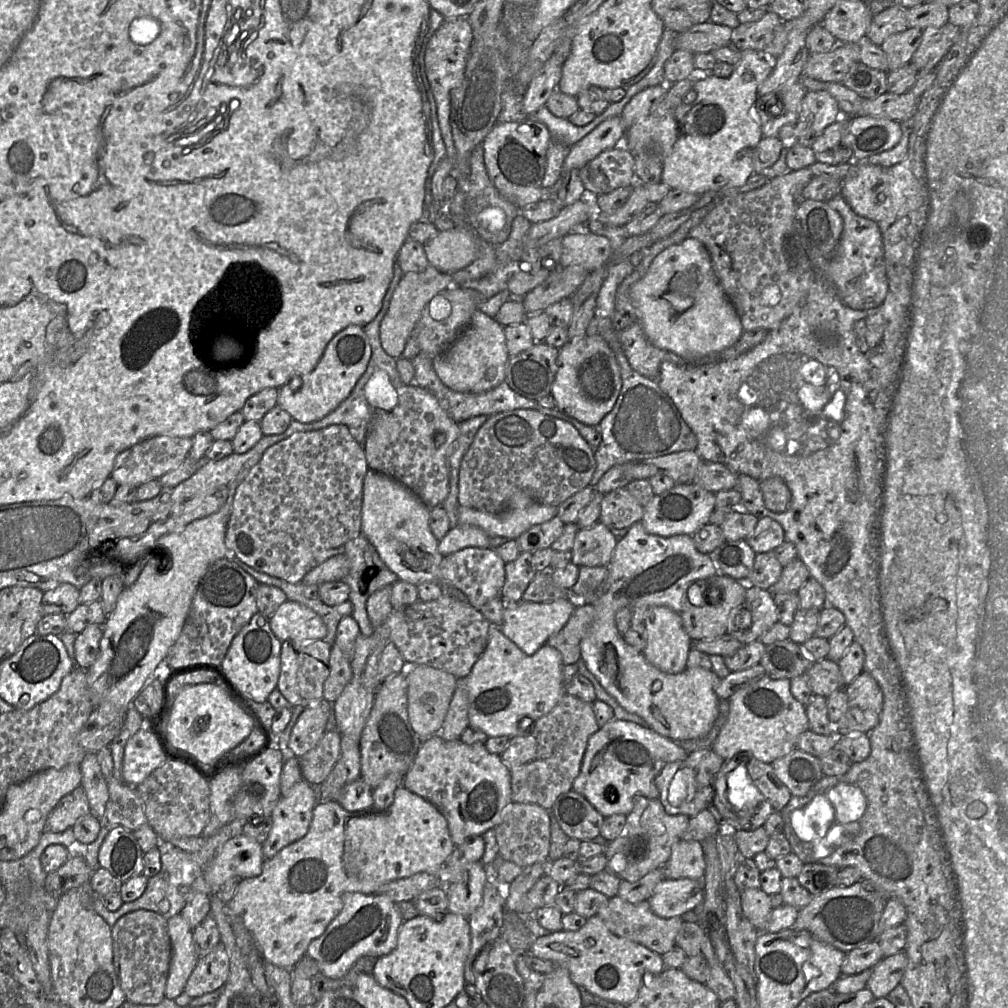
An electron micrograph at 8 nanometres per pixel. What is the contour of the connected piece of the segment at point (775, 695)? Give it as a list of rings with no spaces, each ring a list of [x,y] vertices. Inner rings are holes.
[[[767,675],[748,686],[736,691],[729,699],[729,715],[715,739],[711,749],[722,759],[729,760],[739,753],[750,753],[753,757],[765,764],[791,753],[796,748],[799,735],[808,730],[806,707],[799,703],[790,692],[790,680],[771,679]]]

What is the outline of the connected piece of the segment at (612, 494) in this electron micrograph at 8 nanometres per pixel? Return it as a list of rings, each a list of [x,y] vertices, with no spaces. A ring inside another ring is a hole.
[[[617,488],[604,494],[600,506],[600,522],[609,529],[629,528],[640,522],[643,506],[626,488]]]

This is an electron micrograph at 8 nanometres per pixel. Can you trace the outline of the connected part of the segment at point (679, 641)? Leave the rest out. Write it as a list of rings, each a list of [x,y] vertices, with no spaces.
[[[652,606],[647,609],[643,624],[646,631],[645,659],[658,670],[677,674],[687,668],[687,659],[693,641],[684,630],[680,613],[665,606]]]

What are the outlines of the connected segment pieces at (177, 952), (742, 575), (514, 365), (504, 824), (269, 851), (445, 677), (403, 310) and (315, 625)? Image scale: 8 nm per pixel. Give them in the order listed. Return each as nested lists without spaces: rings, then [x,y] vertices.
[[[182,915],[168,919],[171,941],[171,961],[165,988],[165,998],[174,1000],[183,991],[199,960],[193,942],[193,929]]]
[[[725,540],[708,555],[719,574],[745,583],[756,553],[745,540]]]
[[[544,341],[508,358],[506,382],[517,394],[533,401],[551,395],[559,349]]]
[[[510,802],[501,813],[500,823],[494,827],[498,843],[498,855],[505,861],[526,868],[549,860],[550,817],[546,809],[532,803]]]
[[[304,779],[280,797],[270,815],[272,826],[268,838],[262,843],[264,860],[307,834],[318,802],[318,791]]]
[[[427,665],[409,666],[405,672],[408,689],[408,717],[414,732],[422,739],[439,734],[448,712],[458,678]]]
[[[428,267],[421,272],[405,273],[395,288],[388,311],[380,324],[380,342],[383,350],[395,360],[401,358],[405,344],[410,337],[425,305],[439,292],[452,286],[452,275]]]
[[[290,600],[270,617],[270,627],[279,640],[294,643],[322,640],[327,634],[325,623],[315,611]]]

